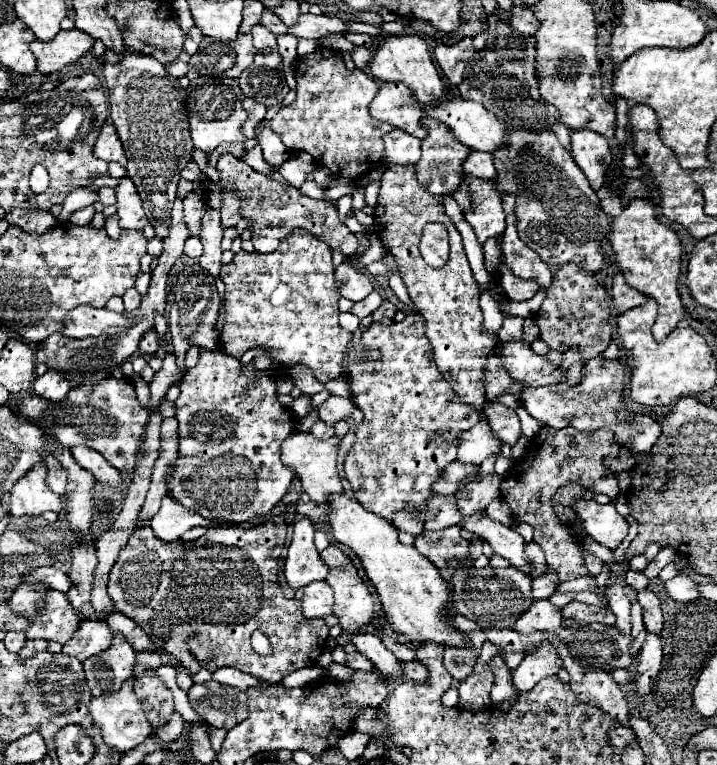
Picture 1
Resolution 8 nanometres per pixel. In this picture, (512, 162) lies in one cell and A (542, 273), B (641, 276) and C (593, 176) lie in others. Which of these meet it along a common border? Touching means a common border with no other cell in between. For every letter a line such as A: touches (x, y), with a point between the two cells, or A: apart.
A: touches (519, 235)
B: touches (609, 231)
C: touches (582, 171)

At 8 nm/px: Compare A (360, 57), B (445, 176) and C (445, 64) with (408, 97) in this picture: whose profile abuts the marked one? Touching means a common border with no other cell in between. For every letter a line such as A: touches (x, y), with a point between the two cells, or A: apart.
A: apart
B: touches (425, 128)
C: apart

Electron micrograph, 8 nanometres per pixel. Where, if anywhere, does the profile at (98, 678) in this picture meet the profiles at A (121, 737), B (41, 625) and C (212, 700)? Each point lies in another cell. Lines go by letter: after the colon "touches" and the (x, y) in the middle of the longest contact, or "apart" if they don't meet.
A: touches (114, 692)
B: apart
C: apart

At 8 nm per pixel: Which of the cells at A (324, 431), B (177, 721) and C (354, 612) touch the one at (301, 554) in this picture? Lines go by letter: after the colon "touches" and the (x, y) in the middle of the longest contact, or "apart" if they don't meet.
A: apart
B: apart
C: touches (325, 564)

